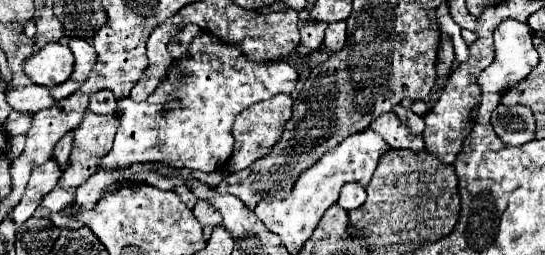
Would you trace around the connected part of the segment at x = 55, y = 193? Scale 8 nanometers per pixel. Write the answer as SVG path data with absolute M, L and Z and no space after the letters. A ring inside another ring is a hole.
M53 188L45 198L43 198L43 206L49 208L51 212L61 212L63 208L71 206L75 202L75 194L69 192L69 190L63 190L63 188Z

